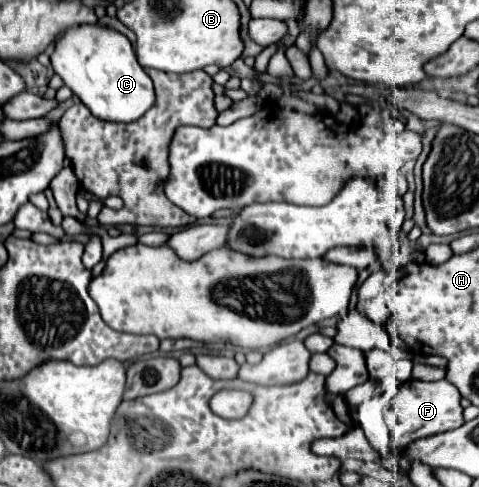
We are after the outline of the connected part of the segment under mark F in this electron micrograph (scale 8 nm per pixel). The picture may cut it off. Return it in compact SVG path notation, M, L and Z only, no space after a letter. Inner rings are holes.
M409 379L407 383L403 383L399 393L385 407L385 421L391 431L391 449L401 451L419 437L427 437L463 425L463 407L459 405L459 401L459 389L455 389L455 385L451 385L445 379L433 383Z

